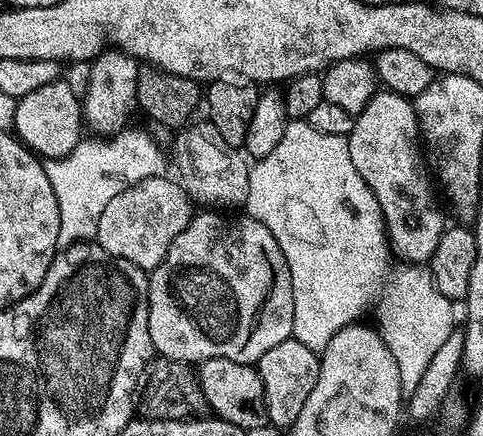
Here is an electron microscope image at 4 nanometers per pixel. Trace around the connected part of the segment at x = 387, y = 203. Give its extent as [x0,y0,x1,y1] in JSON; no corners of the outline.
[348,89,447,264]

